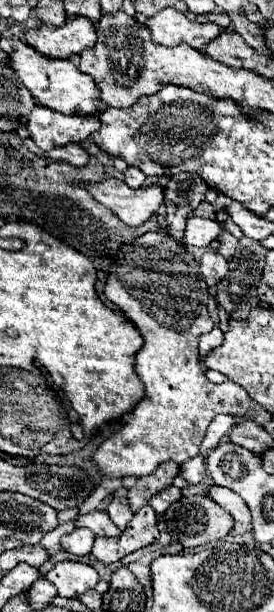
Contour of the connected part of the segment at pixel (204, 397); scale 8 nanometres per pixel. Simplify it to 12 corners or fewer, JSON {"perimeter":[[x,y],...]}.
{"perimeter":[[165,230],[119,248],[103,294],[145,340],[145,398],[93,460],[141,478],[197,456],[251,398],[199,364],[195,256]]}

